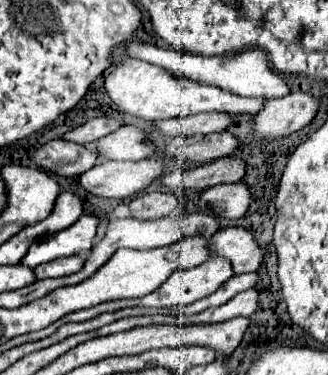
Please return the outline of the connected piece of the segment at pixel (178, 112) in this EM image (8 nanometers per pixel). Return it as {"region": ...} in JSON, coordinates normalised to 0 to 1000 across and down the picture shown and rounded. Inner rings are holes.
{"region":[[[372,155],[317,208],[317,240],[335,267],[384,304],[439,315],[439,320],[500,320],[500,315],[567,315],[610,299],[683,299],[683,304],[780,304],[805,267],[762,267],[744,256],[713,256],[677,245],[671,235],[646,235],[628,224],[604,224],[567,208],[518,203],[518,192],[415,160],[415,155]]]}

